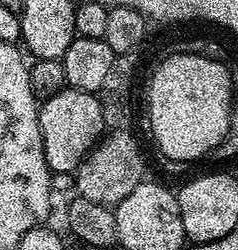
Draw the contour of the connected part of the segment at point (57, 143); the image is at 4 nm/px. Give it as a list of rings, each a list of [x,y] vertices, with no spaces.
[[[67,86],[60,94],[41,101],[38,117],[44,142],[44,158],[54,174],[74,174],[104,135],[101,102],[93,92],[81,92]]]

